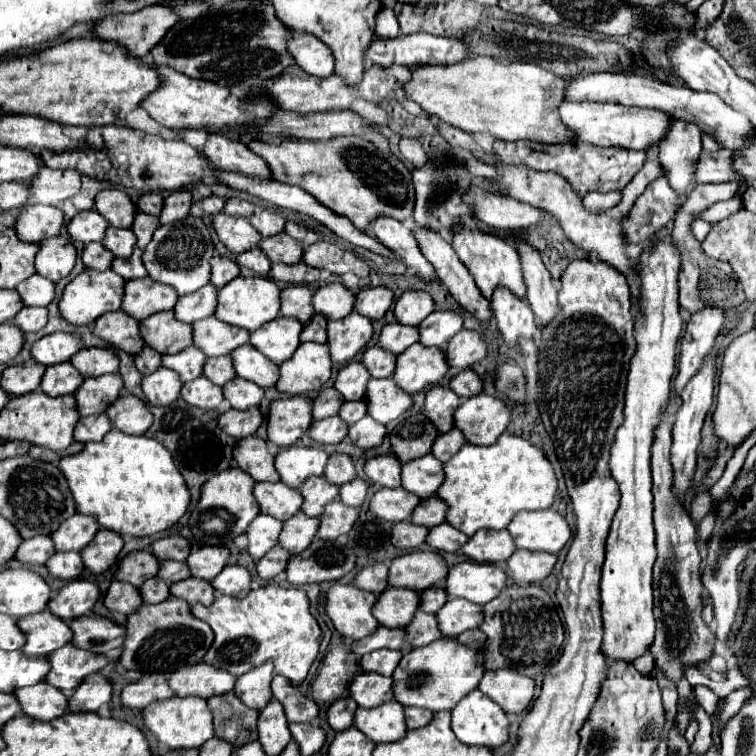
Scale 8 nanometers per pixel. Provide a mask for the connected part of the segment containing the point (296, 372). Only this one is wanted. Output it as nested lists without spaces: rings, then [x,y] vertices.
[[[304,342],[294,356],[280,364],[280,380],[276,388],[284,394],[306,394],[320,390],[332,376],[330,348],[326,344]]]

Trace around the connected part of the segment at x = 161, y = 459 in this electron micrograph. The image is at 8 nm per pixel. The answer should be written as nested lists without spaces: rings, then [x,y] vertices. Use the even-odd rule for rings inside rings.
[[[114,428],[104,436],[104,440],[90,442],[84,446],[82,452],[62,458],[60,470],[64,472],[64,476],[68,480],[68,486],[74,494],[78,512],[96,516],[102,528],[114,530],[122,536],[158,534],[158,532],[170,528],[172,524],[176,524],[190,506],[190,490],[188,490],[182,474],[174,466],[174,458],[170,458],[170,452],[154,438],[128,436]]]

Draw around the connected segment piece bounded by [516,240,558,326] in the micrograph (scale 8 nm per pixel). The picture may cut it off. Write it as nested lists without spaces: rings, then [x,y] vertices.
[[[516,240],[516,250],[522,262],[522,274],[526,282],[526,300],[532,306],[540,326],[546,326],[558,314],[556,288],[552,284],[552,276],[546,270],[540,252],[528,244],[526,240]]]

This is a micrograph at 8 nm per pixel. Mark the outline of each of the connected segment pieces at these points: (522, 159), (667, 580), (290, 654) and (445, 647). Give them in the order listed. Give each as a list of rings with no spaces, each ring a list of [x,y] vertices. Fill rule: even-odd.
[[[494,142],[494,154],[504,164],[520,164],[538,172],[556,172],[572,182],[574,190],[582,196],[588,191],[612,192],[622,190],[630,178],[642,168],[646,152],[642,150],[622,150],[622,148],[600,148],[584,142],[566,142],[566,144],[538,144],[538,142]],[[602,180],[602,182],[600,182]],[[606,180],[606,182],[604,182]]]
[[[662,412],[660,426],[654,430],[654,442],[650,450],[652,468],[652,494],[654,494],[654,526],[658,560],[654,564],[654,616],[656,616],[656,640],[650,648],[656,668],[664,672],[674,684],[684,676],[684,668],[698,666],[712,656],[716,642],[714,632],[702,620],[702,580],[700,580],[700,552],[696,548],[696,526],[686,514],[684,506],[672,492],[672,466],[670,466],[670,436],[672,424],[666,412]]]
[[[268,584],[252,590],[246,598],[218,596],[214,604],[194,604],[192,614],[204,620],[216,634],[212,648],[204,656],[206,664],[218,666],[234,676],[242,676],[252,668],[272,662],[276,674],[286,676],[296,686],[306,678],[318,650],[320,650],[320,626],[310,614],[308,594],[300,588],[282,588]]]
[[[440,638],[428,646],[414,648],[404,654],[402,662],[394,670],[394,700],[404,706],[418,706],[432,712],[452,710],[458,700],[462,700],[468,692],[478,688],[478,682],[484,674],[484,658],[482,652],[470,650],[462,646],[456,638]]]

